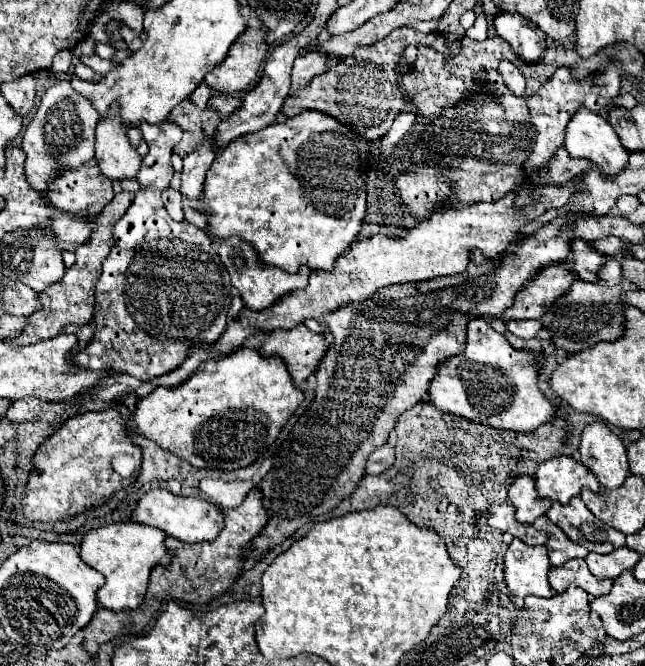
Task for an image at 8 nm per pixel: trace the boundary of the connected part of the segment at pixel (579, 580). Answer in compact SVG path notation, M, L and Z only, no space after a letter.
M569 560L559 568L551 568L549 572L549 584L555 592L565 592L569 586L579 586L591 596L603 596L611 590L613 580L599 580L595 578L585 560Z

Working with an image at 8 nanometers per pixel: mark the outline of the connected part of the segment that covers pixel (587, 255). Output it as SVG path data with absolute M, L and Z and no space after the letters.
M575 238L575 242L571 242L569 258L559 262L559 264L563 268L567 268L569 272L577 274L581 280L593 282L597 278L597 270L603 266L603 260L607 260L605 254L595 252L593 248L589 248L587 242Z

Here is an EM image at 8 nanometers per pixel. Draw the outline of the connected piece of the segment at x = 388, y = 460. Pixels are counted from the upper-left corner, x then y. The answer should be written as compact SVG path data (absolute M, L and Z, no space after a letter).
M389 442L383 444L381 448L377 448L367 460L367 474L381 474L387 468L391 468L393 462L395 462L395 452L393 450L395 448Z

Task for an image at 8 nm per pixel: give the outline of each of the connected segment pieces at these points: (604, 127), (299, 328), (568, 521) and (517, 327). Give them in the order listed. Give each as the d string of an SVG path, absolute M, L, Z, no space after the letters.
M579 108L575 112L575 116L569 120L567 136L565 136L565 144L563 146L567 148L571 158L593 160L603 174L621 172L627 166L627 158L629 158L629 152L621 146L621 142L619 142L615 130L611 128L611 124L603 116L591 112L589 108Z
M297 324L291 330L269 332L259 348L261 356L279 356L287 364L287 370L295 384L309 378L309 374L323 358L325 350L325 336L307 330L303 324Z
M579 496L571 498L567 506L553 502L553 506L547 510L547 518L589 552L609 554L625 544L625 534L601 522Z
M511 320L507 322L507 330L519 338L535 338L541 330L541 320Z

